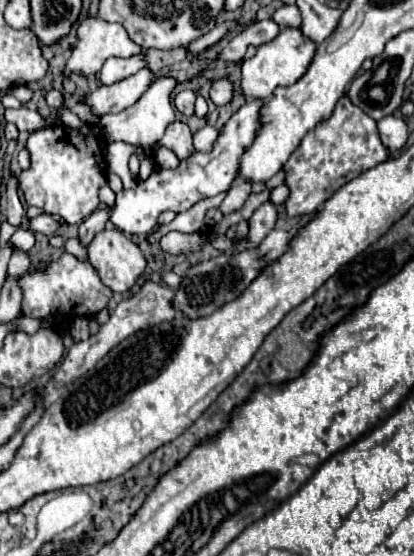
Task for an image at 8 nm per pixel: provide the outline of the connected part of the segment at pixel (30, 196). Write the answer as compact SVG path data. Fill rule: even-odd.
M56 124L32 132L26 146L30 150L30 168L20 172L18 182L28 206L42 208L46 214L58 214L68 224L80 224L98 208L98 190L106 184L106 142L102 126L86 124L76 130Z

